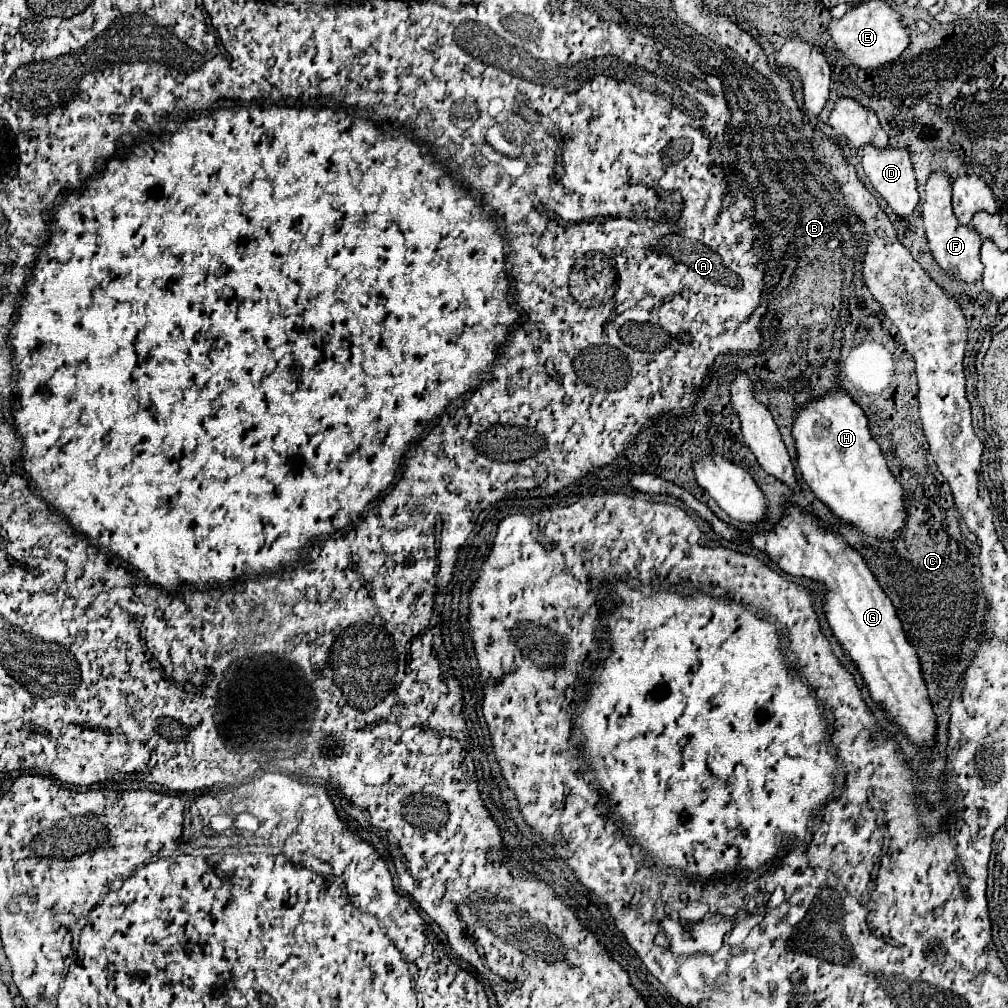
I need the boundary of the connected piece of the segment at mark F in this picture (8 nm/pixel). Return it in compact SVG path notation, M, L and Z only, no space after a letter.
M934 172L928 182L926 182L926 200L922 204L922 218L926 226L926 238L930 252L936 260L936 264L952 278L958 278L962 282L976 282L982 276L982 262L980 262L980 236L972 230L972 226L962 226L958 224L952 204L950 204L950 192L952 192L952 182L944 172Z

